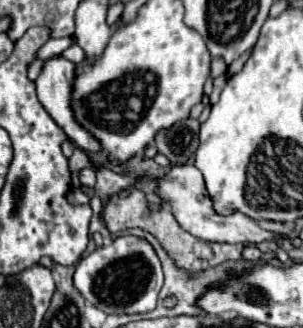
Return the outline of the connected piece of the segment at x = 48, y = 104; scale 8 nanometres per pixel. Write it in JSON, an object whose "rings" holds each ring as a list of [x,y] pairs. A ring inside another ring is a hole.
{"rings":[[[52,57],[46,61],[42,73],[36,79],[36,89],[38,89],[38,101],[42,103],[42,107],[48,111],[48,115],[64,129],[64,133],[68,135],[68,139],[72,139],[80,149],[92,151],[92,153],[100,153],[102,151],[102,143],[98,143],[98,139],[94,139],[94,135],[90,135],[90,131],[86,131],[76,119],[74,119],[74,111],[70,111],[70,91],[74,91],[74,75],[76,75],[76,67],[62,59],[62,57]]]}

